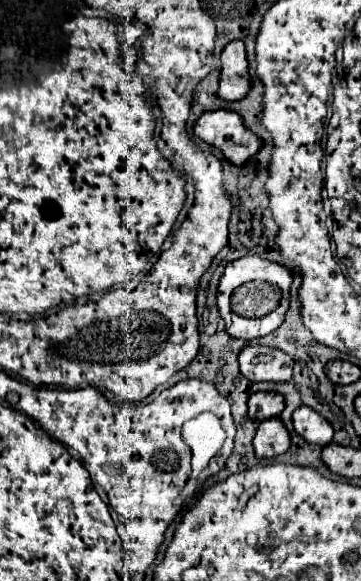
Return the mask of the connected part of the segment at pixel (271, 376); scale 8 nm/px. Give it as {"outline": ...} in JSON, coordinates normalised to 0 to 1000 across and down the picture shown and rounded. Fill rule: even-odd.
{"outline":[[[681,596],[665,613],[665,644],[693,657],[798,657],[809,651],[814,620],[759,599],[737,596]]]}

